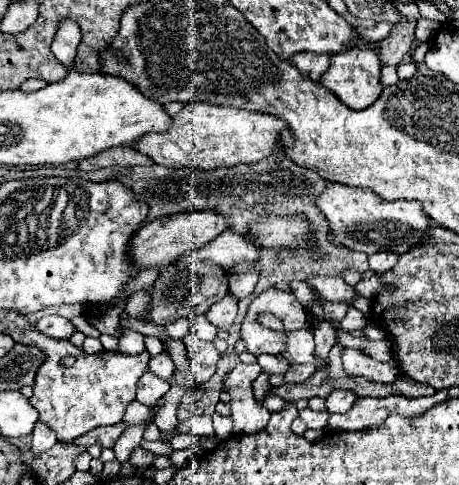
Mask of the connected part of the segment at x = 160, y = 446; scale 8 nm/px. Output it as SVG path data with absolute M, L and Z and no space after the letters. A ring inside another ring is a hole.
M162 440L154 442L142 441L142 447L144 447L144 449L150 449L150 451L156 455L170 456L174 452L169 443Z

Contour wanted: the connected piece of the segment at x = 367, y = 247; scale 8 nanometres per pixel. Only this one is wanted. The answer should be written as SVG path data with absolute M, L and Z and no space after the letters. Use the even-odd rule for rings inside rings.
M332 183L322 197L318 197L318 207L330 221L332 239L352 251L362 251L366 255L378 251L404 255L426 243L430 229L434 227L418 201L384 201L370 189L348 187L340 183Z

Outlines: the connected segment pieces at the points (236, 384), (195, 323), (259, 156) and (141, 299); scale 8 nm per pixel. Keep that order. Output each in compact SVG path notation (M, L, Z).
M238 363L224 379L224 391L232 397L234 433L258 433L258 429L264 429L270 419L268 409L258 405L252 395L252 381L260 373L262 367L258 363Z
M200 315L200 317L192 317L192 329L194 329L194 333L200 337L200 339L204 339L204 341L212 341L214 337L216 337L216 329L214 329L214 325L210 325L210 321L206 321L204 319L204 315Z
M188 103L176 117L174 125L164 133L150 133L136 143L136 149L154 159L164 167L194 167L194 169L216 169L234 167L240 163L258 163L282 147L280 133L288 123L262 115L258 111L244 111L234 107L216 105L194 105Z
M136 292L126 302L125 311L131 317L144 317L150 310L151 297L146 292Z

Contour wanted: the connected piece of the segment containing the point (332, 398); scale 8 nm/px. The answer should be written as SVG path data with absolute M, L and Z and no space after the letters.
M332 389L326 397L326 409L330 413L348 413L358 401L358 395L350 389Z

